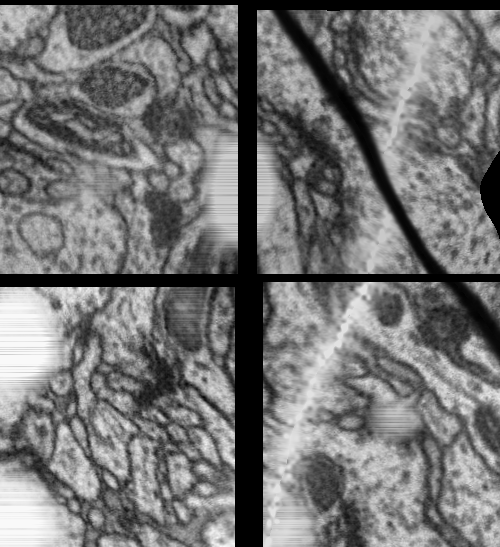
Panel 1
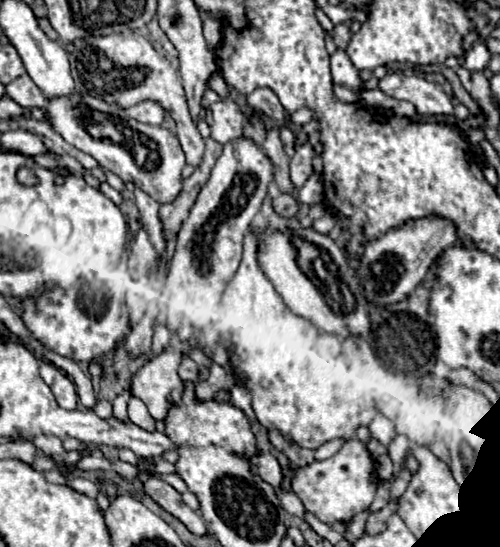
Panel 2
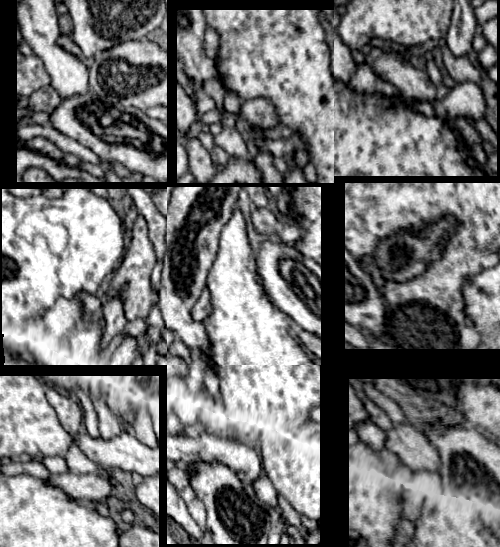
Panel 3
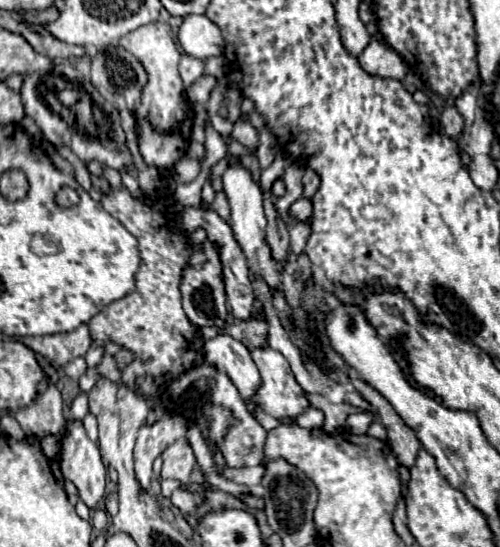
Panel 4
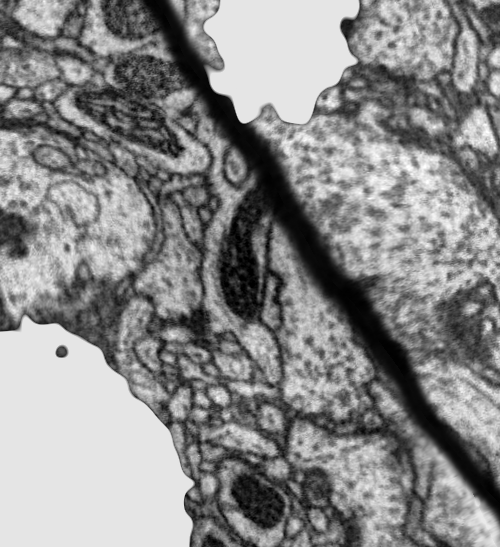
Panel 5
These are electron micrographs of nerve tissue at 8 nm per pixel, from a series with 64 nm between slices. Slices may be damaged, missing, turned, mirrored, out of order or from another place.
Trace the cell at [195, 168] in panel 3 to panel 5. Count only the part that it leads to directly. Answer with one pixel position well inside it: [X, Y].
[236, 167]

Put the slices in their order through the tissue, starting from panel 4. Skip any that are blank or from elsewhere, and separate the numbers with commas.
4, 1, 5, 3, 2

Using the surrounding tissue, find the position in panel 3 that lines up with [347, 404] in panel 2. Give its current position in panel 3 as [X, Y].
[310, 388]

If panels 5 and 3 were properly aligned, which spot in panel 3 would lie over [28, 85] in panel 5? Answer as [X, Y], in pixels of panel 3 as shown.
[22, 93]

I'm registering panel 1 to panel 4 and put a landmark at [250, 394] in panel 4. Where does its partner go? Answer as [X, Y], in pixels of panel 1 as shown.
[273, 415]

